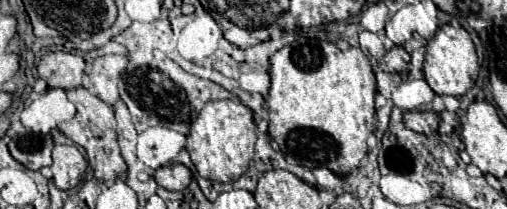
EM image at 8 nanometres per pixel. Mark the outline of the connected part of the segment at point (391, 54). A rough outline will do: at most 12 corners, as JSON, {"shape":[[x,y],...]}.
{"shape":[[393,46],[379,62],[385,72],[405,72],[409,54]]}

